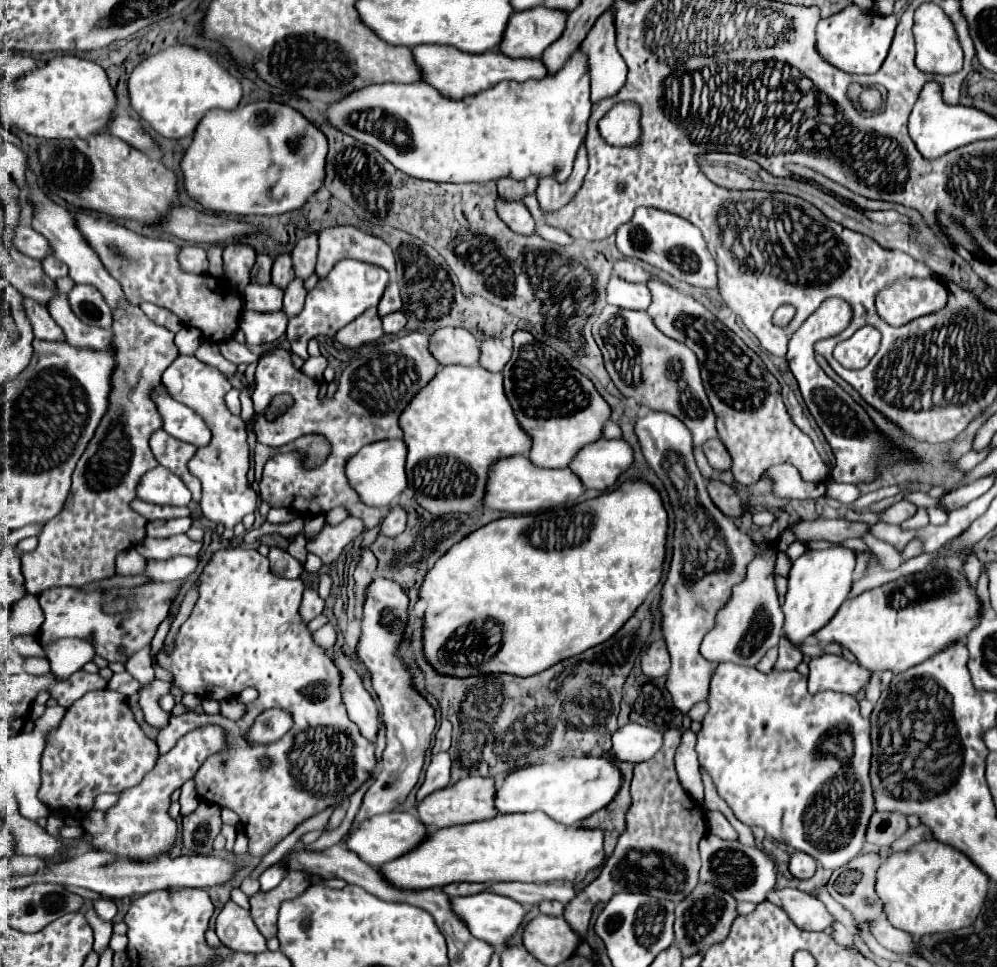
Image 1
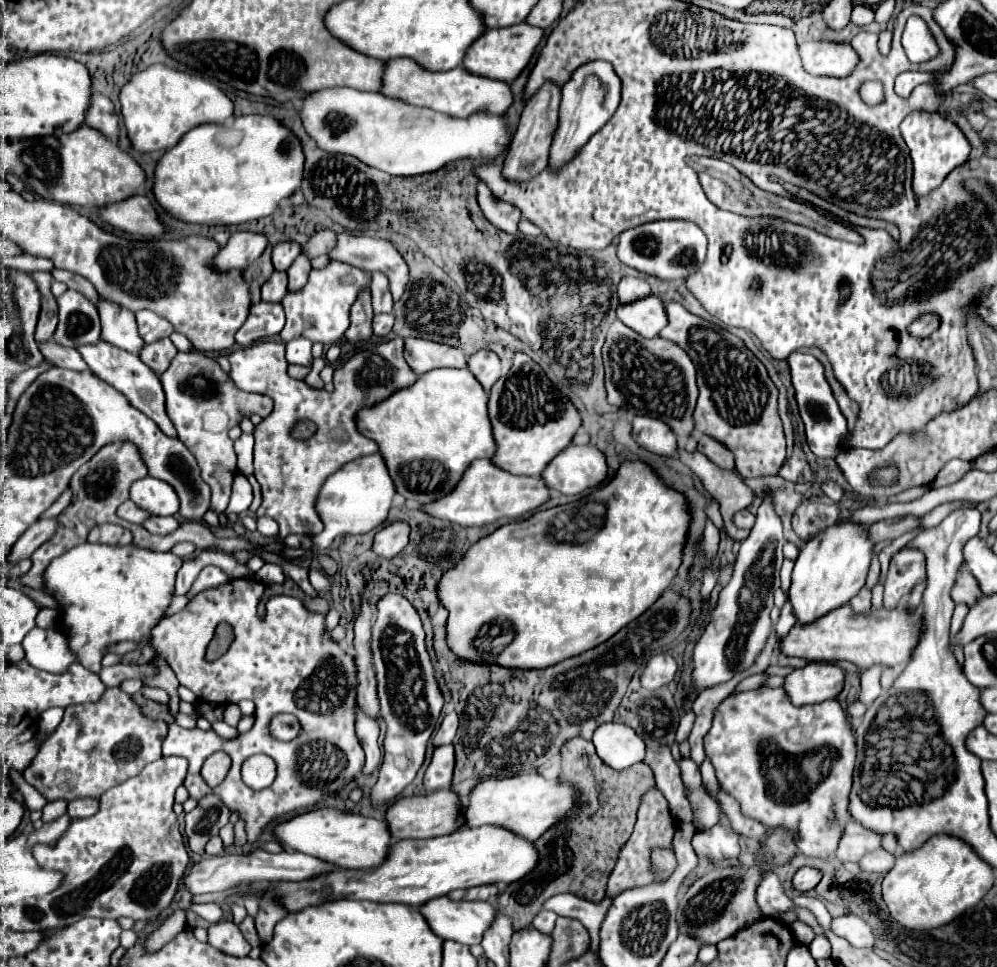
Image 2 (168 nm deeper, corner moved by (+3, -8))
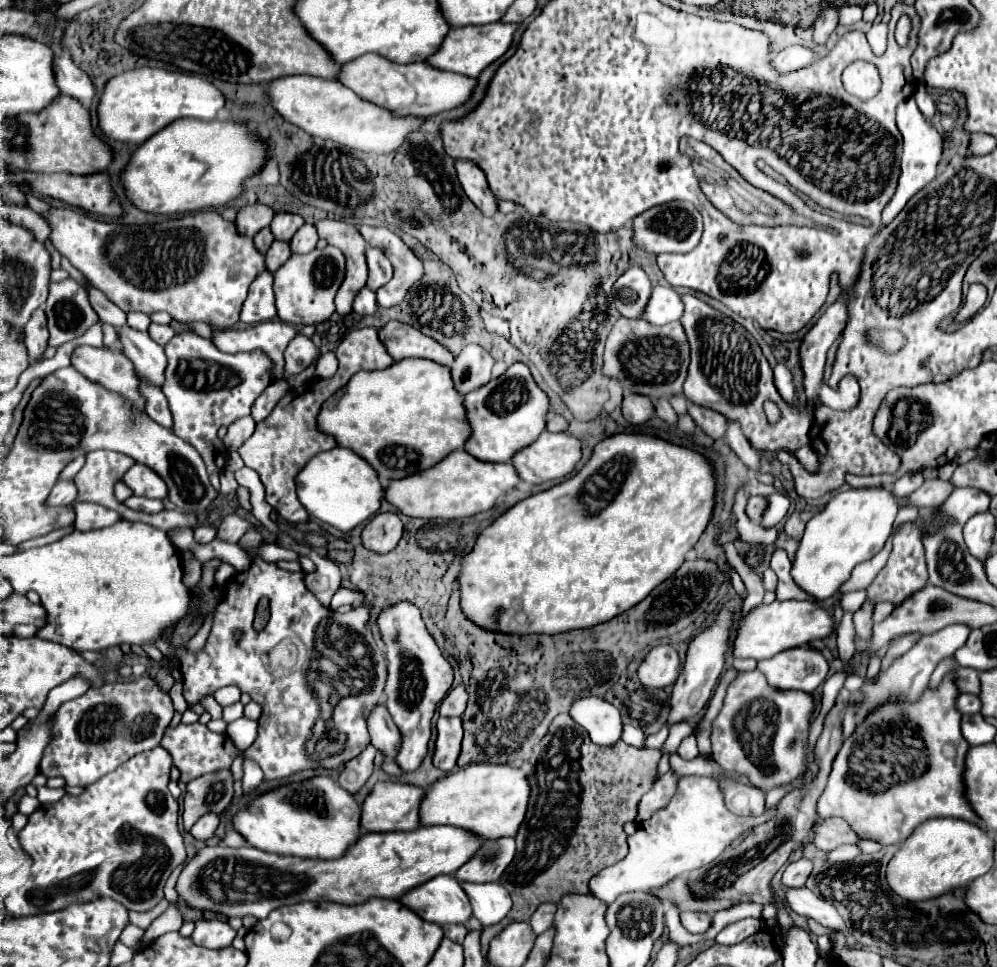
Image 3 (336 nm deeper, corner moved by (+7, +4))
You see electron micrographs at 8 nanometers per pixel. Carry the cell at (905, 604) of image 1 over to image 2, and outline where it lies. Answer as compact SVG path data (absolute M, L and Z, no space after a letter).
M844 605L844 607L838 607L808 625L796 623L790 629L790 633L778 641L776 649L778 649L778 653L782 653L786 657L804 657L808 661L852 661L858 665L860 671L868 669L874 663L878 663L882 667L904 667L908 663L912 649L916 647L920 629L922 629L920 617L912 615L904 609L892 609L892 611L880 609L880 611L870 611L866 615L856 615L850 605Z

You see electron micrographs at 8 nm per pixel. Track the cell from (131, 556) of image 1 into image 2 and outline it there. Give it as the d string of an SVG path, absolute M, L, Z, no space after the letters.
M96 525L88 533L90 543L106 543L106 545L130 545L132 543L132 533L120 525Z

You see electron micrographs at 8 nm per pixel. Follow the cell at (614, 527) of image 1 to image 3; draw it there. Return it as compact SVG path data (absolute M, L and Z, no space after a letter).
M618 433L612 437L606 437L600 441L594 449L594 455L590 463L586 463L574 477L568 481L542 491L538 495L532 495L520 503L516 503L512 509L508 509L504 515L500 515L490 527L486 527L476 543L474 549L462 557L460 563L460 609L472 621L474 625L480 625L482 629L492 629L494 633L504 635L556 635L556 633L568 633L568 629L590 629L592 625L600 625L624 611L628 611L632 605L640 603L644 597L650 595L650 591L666 581L684 561L684 555L696 545L698 537L706 529L714 507L714 475L710 463L694 451L670 445L658 437L640 435L640 433Z

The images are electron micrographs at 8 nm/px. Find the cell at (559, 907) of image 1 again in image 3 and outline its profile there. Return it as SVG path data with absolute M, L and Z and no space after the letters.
M544 901L532 915L530 919L530 925L534 929L536 935L540 935L542 931L546 931L552 923L554 923L554 913L556 913L556 903L552 901Z

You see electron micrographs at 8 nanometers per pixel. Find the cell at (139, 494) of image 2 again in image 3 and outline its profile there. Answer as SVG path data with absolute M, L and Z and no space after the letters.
M136 463L134 467L130 467L122 479L132 491L134 495L140 497L150 497L150 499L166 499L166 491L168 487L164 485L164 481L158 477L158 473L154 473L150 467L144 467L140 463Z

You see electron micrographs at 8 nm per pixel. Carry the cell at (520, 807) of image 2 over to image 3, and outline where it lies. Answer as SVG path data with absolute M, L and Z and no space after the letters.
M472 763L456 773L436 781L420 807L422 825L456 825L472 829L484 839L514 837L522 825L530 801L528 777L522 769L510 765Z

